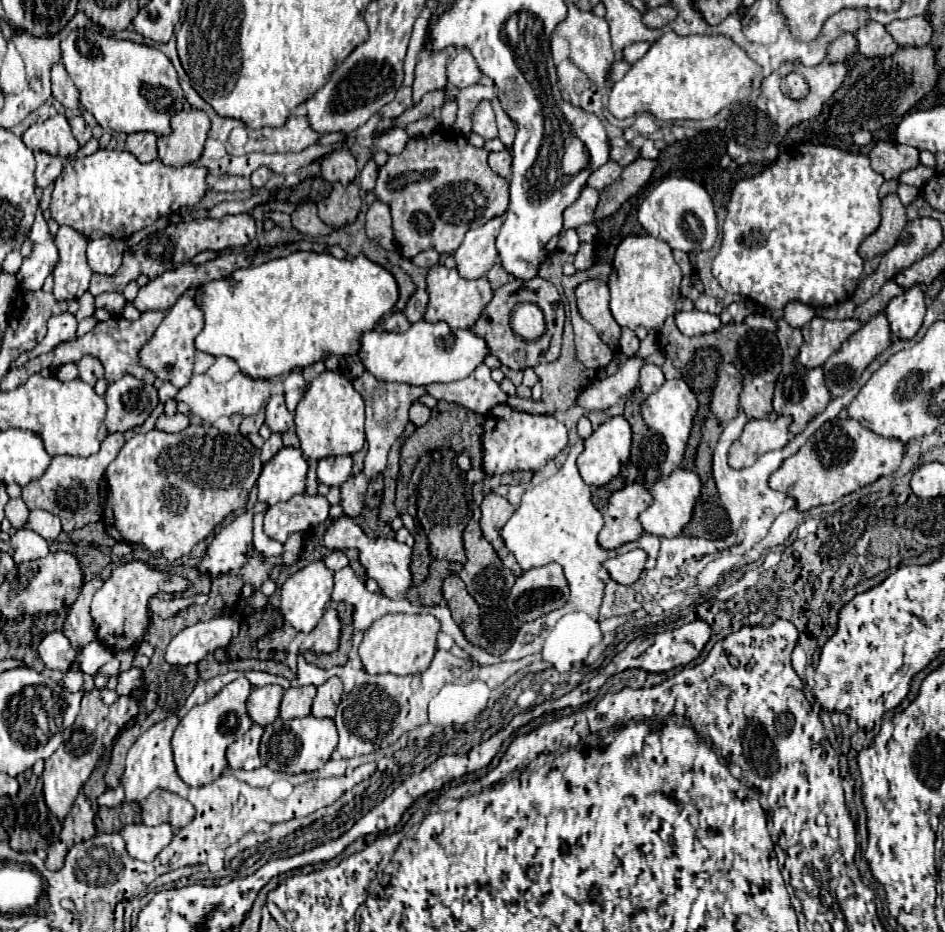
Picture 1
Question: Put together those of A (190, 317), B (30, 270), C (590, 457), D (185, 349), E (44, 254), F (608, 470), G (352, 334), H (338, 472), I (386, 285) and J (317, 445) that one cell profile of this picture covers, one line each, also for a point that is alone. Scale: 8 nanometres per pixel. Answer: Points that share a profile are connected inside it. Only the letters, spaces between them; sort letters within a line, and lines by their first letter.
A D
B E
C F
G I
H
J

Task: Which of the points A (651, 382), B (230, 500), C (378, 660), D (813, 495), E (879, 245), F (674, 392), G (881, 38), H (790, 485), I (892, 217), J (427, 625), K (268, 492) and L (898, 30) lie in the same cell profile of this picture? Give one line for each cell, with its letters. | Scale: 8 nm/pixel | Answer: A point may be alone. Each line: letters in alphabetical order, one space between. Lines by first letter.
A
B
C J
D H
E I
F
G
K
L

